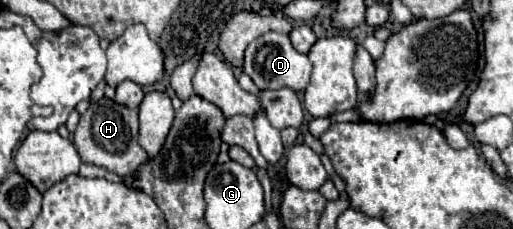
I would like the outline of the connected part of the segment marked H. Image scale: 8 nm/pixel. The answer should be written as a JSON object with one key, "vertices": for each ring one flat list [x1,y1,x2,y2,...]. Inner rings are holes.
{"vertices":[[101,98,99,102,91,104,87,112,81,116,79,126,73,134,73,144,81,156,83,162,103,166,109,172,115,172,117,176,125,180,137,180,137,170,149,160,147,152,139,146,137,138,131,138,129,128,129,108,121,106,109,98]]}

